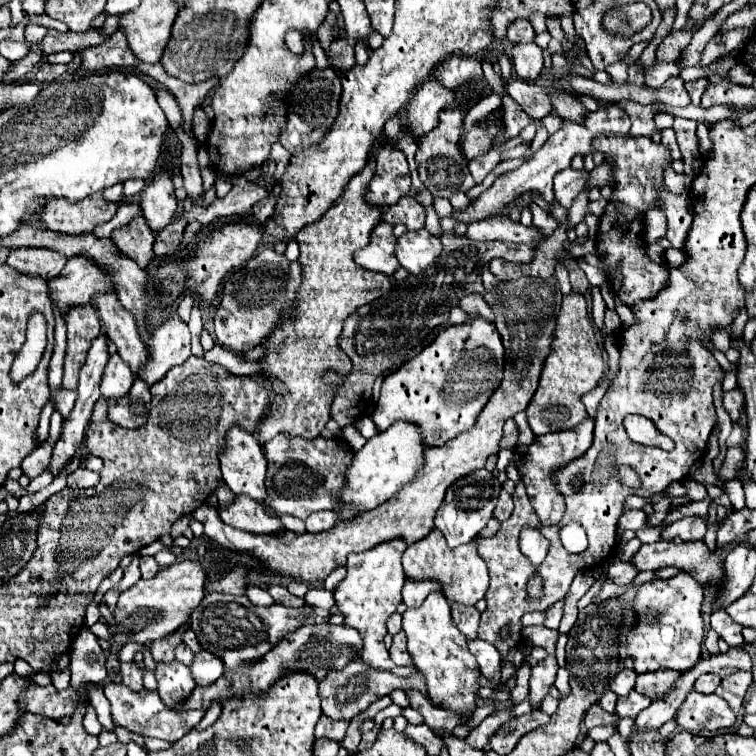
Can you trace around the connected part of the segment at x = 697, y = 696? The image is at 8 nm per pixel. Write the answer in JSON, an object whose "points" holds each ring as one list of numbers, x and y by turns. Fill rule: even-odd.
{"points":[[690,692,674,716,676,724,692,734,728,730,736,724,736,714,726,700,716,694]]}

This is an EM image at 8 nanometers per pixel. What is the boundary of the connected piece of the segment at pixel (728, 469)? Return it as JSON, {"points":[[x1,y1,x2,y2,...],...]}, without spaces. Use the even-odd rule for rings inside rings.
{"points":[[728,448,722,470,720,470,720,476,724,480,734,480,736,478,736,470,742,466,742,456,744,456,742,448]]}

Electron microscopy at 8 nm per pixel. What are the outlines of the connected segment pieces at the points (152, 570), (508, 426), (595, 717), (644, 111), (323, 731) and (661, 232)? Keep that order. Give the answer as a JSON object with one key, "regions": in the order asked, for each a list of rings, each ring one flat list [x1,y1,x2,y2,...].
{"regions":[[[144,556,140,560,140,570,142,570,142,578,146,580,146,578,152,578,158,572,158,564,156,564,156,560,152,556]],[[510,418,506,424,504,424,504,436,500,440,500,448,510,448,514,450,518,446,518,426,514,424,514,420]],[[598,704,590,706,586,718,584,718,586,728,594,728,594,726,610,726,610,724,618,724,618,716,616,714,608,714,604,712]],[[619,101,619,106,628,114,632,126,629,134,631,136,651,137,655,131,654,115,656,109,651,105,641,105,634,101]],[[322,716,316,724,316,738,328,738,328,740,342,742,346,728,348,728,348,722,334,722,334,720,326,720,326,716]],[[658,209,648,210,645,215,644,240,647,244,653,244,665,237,667,220,664,213]]]}

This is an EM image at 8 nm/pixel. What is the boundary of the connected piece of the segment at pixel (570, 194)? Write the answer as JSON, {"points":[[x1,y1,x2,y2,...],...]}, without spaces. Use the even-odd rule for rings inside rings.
{"points":[[566,168,562,174,560,174,560,182,558,184,558,176,554,178,554,198,558,200,558,204,562,208,570,208,572,200,584,190,584,184,588,180,588,172,584,170,574,170,574,168]]}

